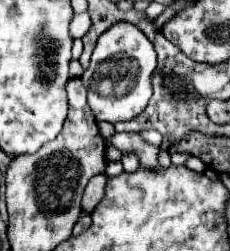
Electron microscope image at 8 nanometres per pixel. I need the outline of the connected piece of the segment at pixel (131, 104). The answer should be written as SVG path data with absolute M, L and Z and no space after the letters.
M117 22L113 28L101 34L91 56L91 66L81 76L83 86L87 86L89 108L93 110L95 118L115 124L139 116L153 94L151 76L155 68L155 48L137 26L129 22Z

